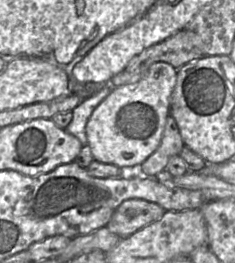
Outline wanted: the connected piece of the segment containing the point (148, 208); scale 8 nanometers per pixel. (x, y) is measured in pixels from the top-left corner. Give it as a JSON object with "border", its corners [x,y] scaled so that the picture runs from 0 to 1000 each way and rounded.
{"border":[[[549,757],[519,768],[481,810],[451,863],[515,909],[677,837],[702,798],[655,768]]]}

